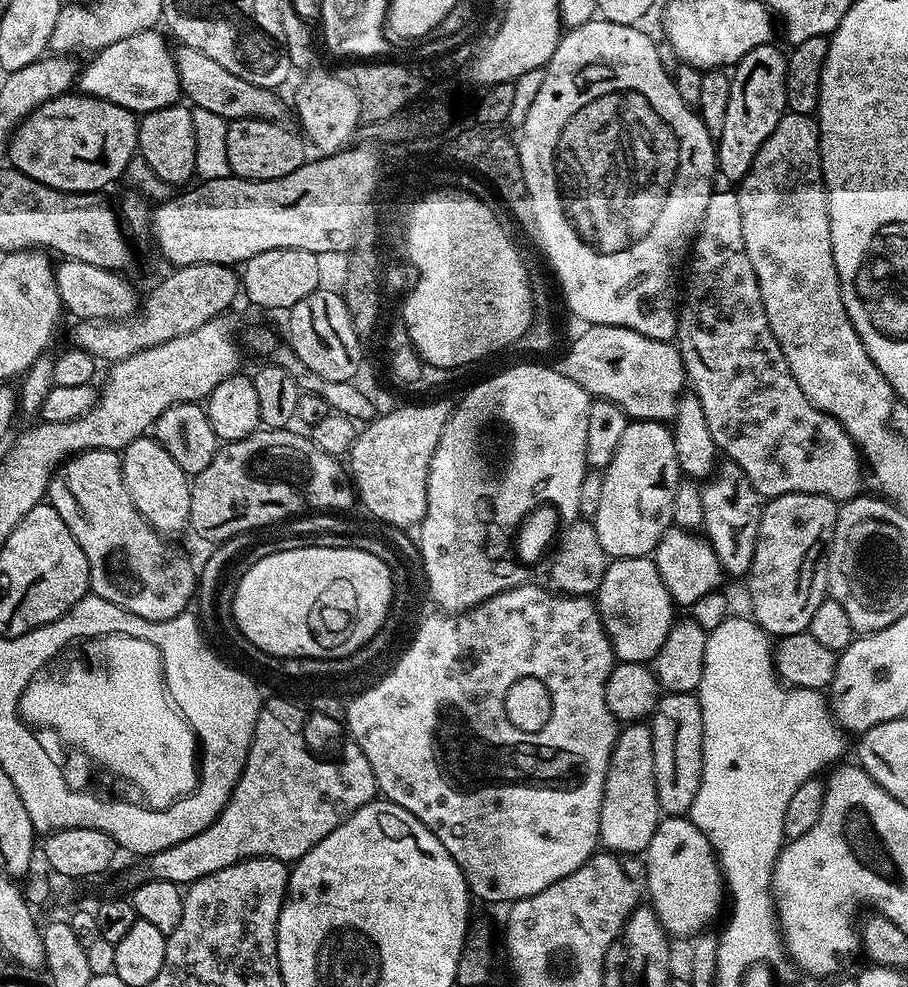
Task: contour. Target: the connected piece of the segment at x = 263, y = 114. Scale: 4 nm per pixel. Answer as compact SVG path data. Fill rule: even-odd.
M180 44L175 49L176 69L180 79L180 90L183 99L192 108L210 110L227 122L234 120L275 120L279 121L284 112L284 104L276 97L271 88L254 86L254 82L246 82L246 78L238 78L238 74L230 74L223 66L218 66L214 58L202 54L202 50L194 50L194 46Z

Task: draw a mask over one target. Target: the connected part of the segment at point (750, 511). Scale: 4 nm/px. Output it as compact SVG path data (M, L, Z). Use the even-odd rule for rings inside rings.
M725 461L702 487L703 531L727 577L747 577L756 553L764 500L732 461Z

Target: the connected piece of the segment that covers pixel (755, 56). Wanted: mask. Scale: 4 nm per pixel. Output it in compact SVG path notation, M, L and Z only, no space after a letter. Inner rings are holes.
M775 43L763 44L736 63L731 73L730 106L726 106L726 126L716 144L716 167L719 175L739 182L750 170L762 142L770 138L774 126L778 126L786 111L786 70L788 61L785 53L776 49Z

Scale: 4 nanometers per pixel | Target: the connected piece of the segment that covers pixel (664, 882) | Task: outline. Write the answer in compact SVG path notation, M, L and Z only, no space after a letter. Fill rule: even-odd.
M668 816L667 818L661 819L660 825L654 830L654 838L650 838L648 847L646 849L646 857L648 856L648 884L646 880L646 892L652 895L652 900L650 900L651 907L656 910L656 917L659 918L661 924L664 925L665 929L673 937L676 936L687 936L687 938L692 938L696 936L697 933L705 931L709 927L708 924L716 915L720 912L720 903L726 900L726 881L720 871L720 861L716 859L715 851L712 844L706 838L706 834L702 834L702 830L698 830L698 826L694 826L691 820L685 818L684 816Z

